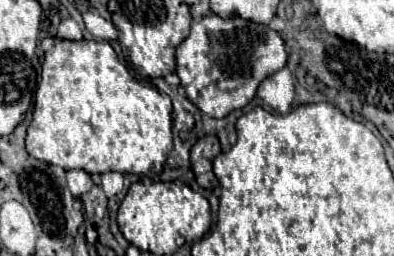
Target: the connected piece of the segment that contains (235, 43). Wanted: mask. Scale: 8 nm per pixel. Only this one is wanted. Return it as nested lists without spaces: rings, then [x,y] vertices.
[[[202,17],[200,21],[192,23],[190,35],[176,49],[176,75],[180,77],[188,99],[200,111],[204,111],[206,115],[214,119],[222,119],[230,111],[246,107],[254,99],[258,85],[266,77],[280,71],[286,65],[286,59],[288,59],[288,53],[286,53],[284,41],[268,25],[258,25],[258,23],[240,19],[240,17],[230,17],[230,19],[216,19],[216,23],[208,27]]]

